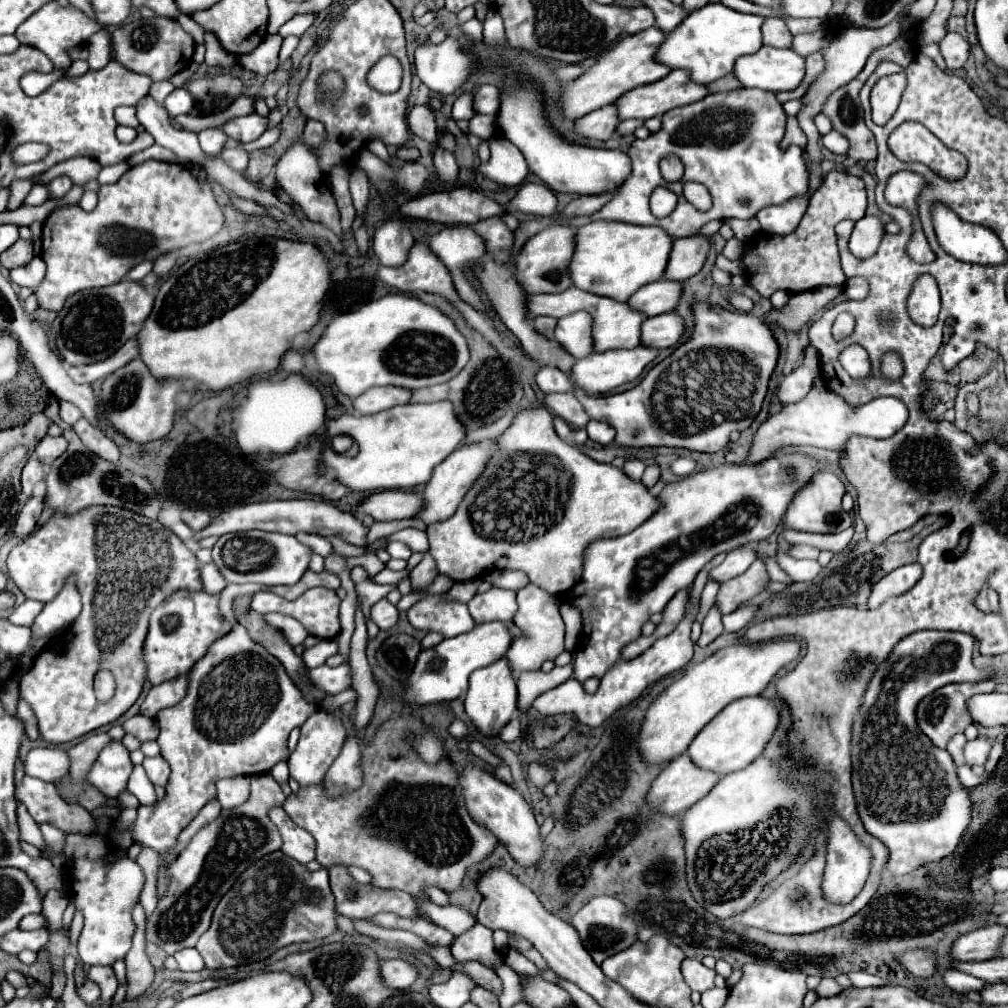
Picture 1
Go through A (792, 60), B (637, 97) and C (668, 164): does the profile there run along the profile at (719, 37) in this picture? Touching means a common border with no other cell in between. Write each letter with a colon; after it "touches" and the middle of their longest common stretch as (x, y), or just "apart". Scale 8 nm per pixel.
A: touches (745, 54)
B: touches (689, 76)
C: apart

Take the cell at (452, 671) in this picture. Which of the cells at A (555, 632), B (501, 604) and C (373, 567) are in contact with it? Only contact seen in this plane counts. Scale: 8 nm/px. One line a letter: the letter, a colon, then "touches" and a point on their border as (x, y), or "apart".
A: touches (509, 646)
B: touches (492, 621)
C: apart

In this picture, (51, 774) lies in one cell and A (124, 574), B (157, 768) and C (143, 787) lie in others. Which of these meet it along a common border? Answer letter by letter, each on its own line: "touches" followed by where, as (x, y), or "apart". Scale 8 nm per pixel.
A: touches (55, 745)
B: apart
C: apart

